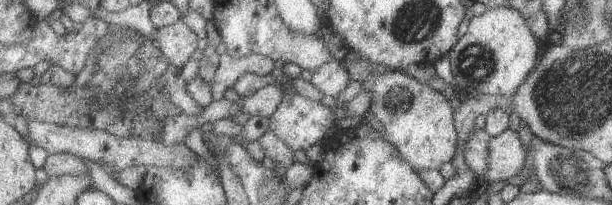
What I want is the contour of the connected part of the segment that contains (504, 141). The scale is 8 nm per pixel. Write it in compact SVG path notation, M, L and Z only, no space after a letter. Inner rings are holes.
M510 128L497 136L489 137L488 169L483 176L479 176L480 184L500 180L505 182L507 178L521 174L525 164L525 154L519 136Z

